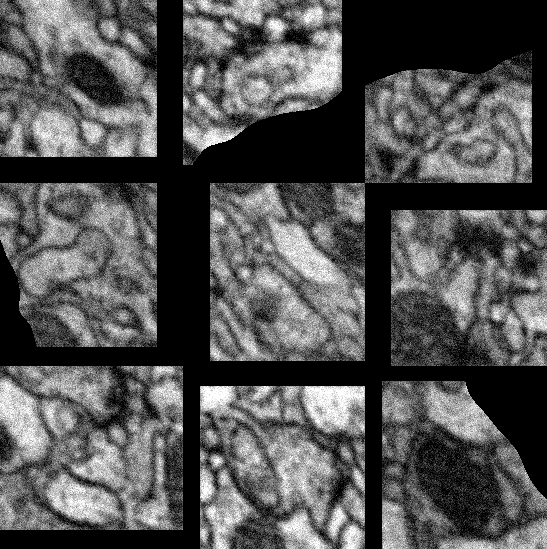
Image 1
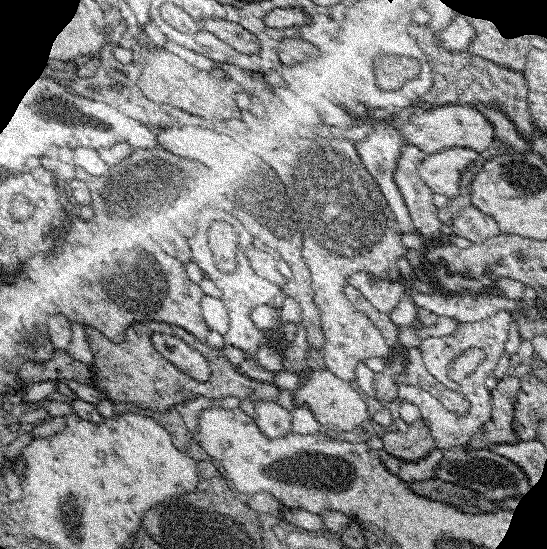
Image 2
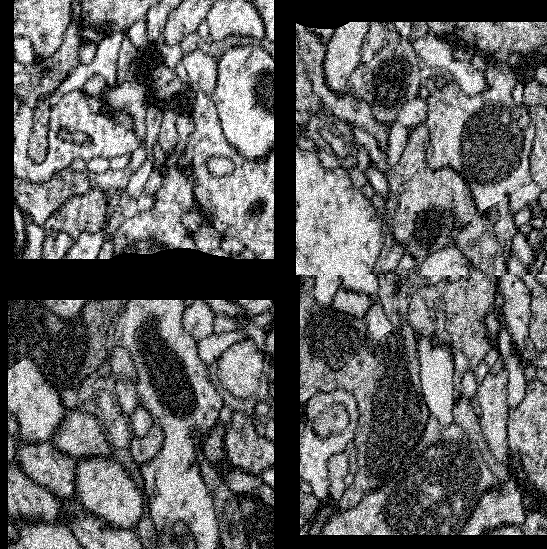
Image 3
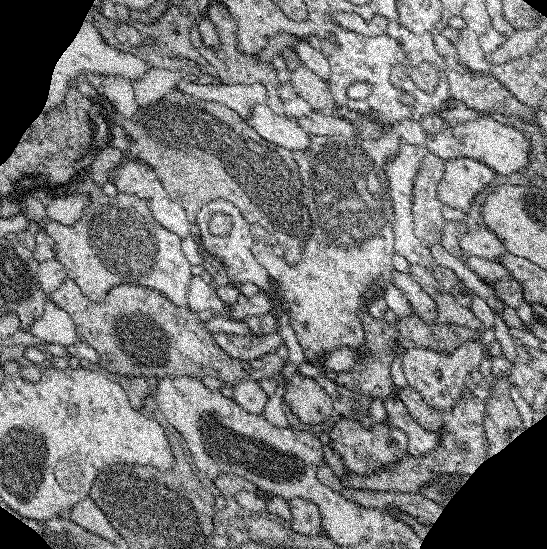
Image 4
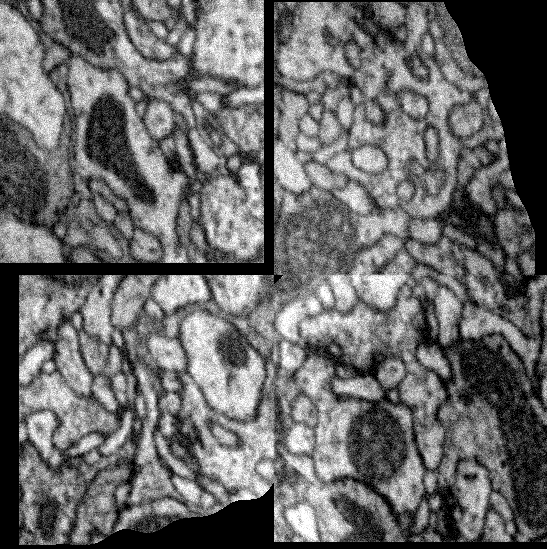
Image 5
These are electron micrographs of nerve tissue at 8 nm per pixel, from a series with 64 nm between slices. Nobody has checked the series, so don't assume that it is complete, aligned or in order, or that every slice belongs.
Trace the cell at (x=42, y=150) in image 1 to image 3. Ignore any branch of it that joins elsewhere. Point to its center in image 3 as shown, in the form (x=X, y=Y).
(x=240, y=368)

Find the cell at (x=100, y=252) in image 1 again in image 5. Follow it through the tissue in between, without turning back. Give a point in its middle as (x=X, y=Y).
(x=466, y=120)

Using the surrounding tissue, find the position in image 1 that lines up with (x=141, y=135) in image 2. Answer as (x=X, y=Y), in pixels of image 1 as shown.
(x=352, y=292)

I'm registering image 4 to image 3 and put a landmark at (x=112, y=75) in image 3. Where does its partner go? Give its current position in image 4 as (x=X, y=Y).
(x=418, y=310)

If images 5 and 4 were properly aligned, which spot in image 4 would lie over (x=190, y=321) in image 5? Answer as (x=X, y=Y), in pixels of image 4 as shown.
(x=494, y=208)

